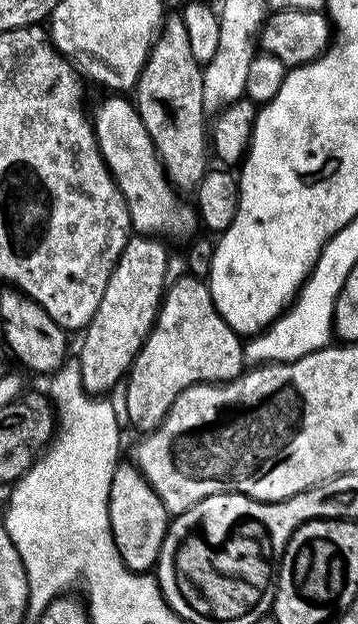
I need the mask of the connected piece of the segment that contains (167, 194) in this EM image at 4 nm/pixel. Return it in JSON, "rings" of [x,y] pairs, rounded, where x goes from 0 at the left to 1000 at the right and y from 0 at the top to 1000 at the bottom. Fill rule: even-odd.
{"rings":[[[330,149],[310,151],[304,155],[310,159],[291,160],[265,178],[260,173],[263,216],[274,221],[274,237],[291,252],[296,268],[318,284],[318,295],[330,298],[341,314],[352,317],[366,365],[391,377],[461,380],[466,385],[520,381],[528,385],[559,364],[550,337],[534,327],[528,332],[508,321],[517,317],[500,311],[486,295],[464,285],[464,274],[453,268],[453,260],[441,256],[441,240],[430,237],[425,220],[413,220],[413,207],[402,207],[402,194],[391,188],[383,170],[360,157],[352,160],[352,155]]]}

